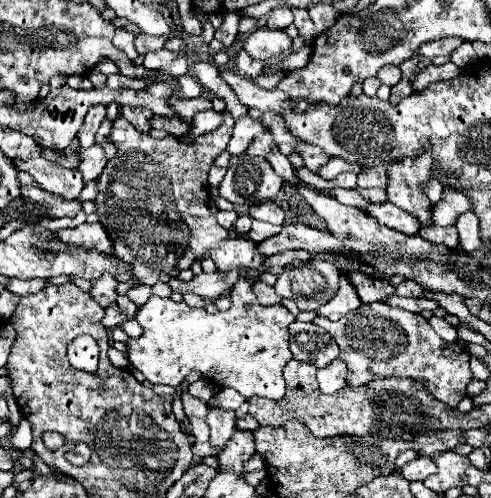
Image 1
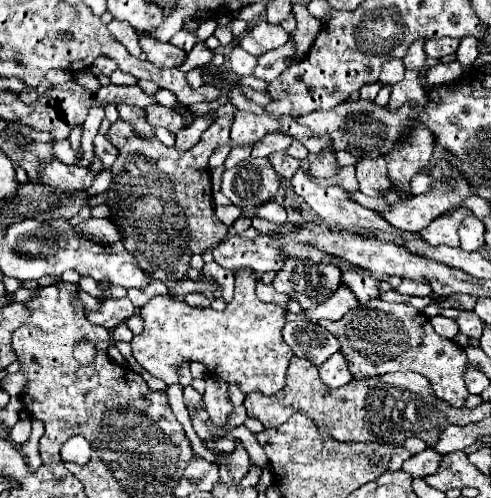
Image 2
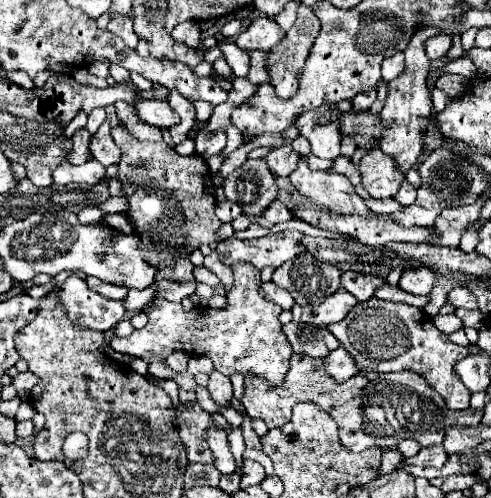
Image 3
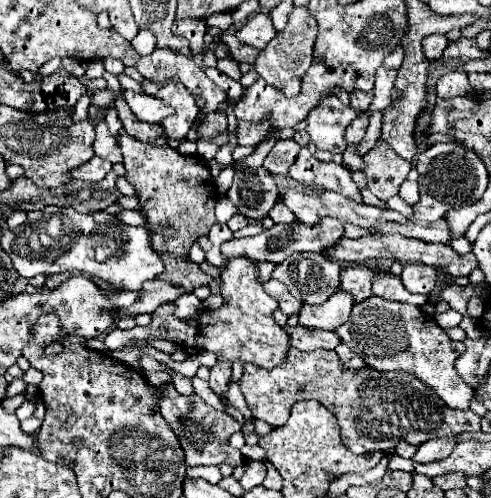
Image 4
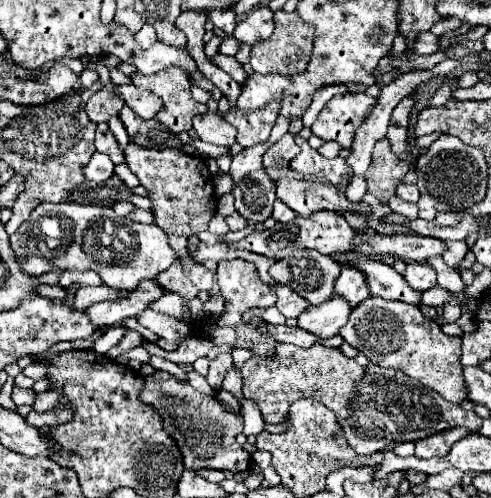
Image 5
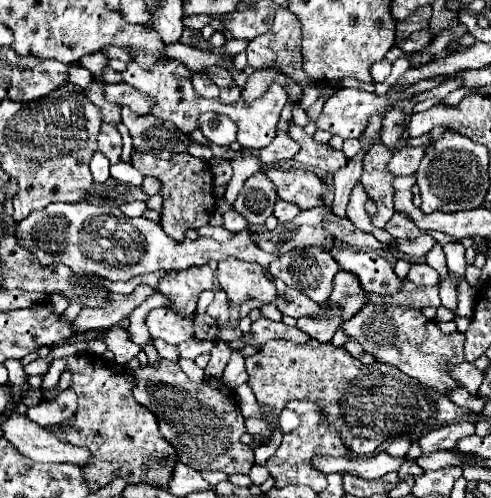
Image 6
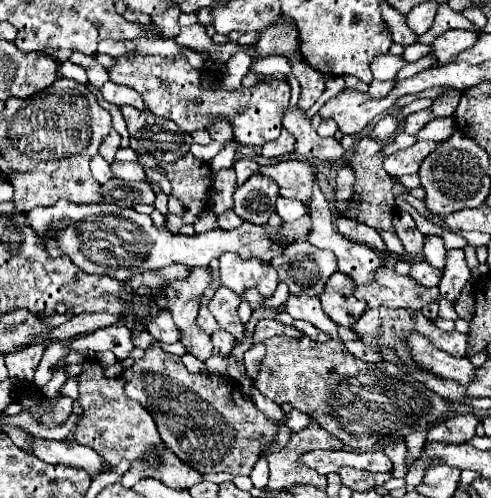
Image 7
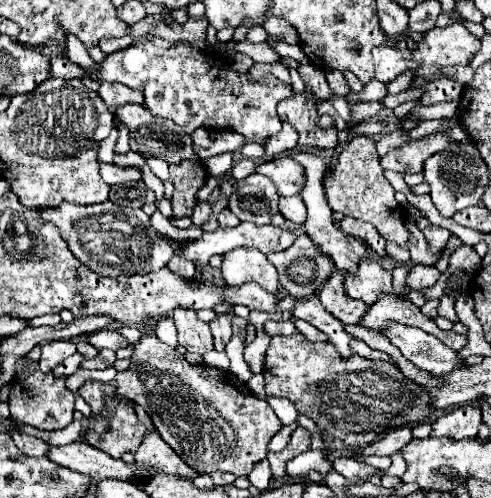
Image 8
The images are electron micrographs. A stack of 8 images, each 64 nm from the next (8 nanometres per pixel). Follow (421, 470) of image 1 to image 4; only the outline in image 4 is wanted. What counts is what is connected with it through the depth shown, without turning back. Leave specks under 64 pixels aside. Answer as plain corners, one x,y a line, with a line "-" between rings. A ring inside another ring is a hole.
438,438
438,440
428,440
418,446
418,452
412,456
414,462
426,464
426,462
438,462
446,458
456,446
456,440
452,438

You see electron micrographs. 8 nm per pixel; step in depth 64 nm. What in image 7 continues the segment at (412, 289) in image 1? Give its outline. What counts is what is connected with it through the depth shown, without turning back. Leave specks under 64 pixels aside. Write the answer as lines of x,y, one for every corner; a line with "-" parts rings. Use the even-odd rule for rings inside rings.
416,262
416,264
412,264
410,276
416,282
420,282
422,286
438,286
442,272
438,268
432,268
428,262

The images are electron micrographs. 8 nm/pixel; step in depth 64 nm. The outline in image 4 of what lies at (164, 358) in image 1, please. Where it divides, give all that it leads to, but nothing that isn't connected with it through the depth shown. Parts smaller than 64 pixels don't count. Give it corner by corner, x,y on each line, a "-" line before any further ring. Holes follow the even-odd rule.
234,258
228,262
226,270
220,276
222,288
220,294
224,298
222,308
212,312
202,310
197,318
178,318
174,314
176,306
172,302
166,302
158,306
152,312
152,322
144,328
136,326
132,330
118,330
112,328
104,344
110,350
124,350
130,344
138,342
150,342
150,340
168,340
176,346
186,346
186,348
198,348
198,350
208,350
214,352
218,362
242,362
242,364
254,364
264,370
272,370
278,364
286,360
288,348
290,348
290,338
282,326
278,326
272,318
272,312
278,310
278,304
274,298
270,298
262,290
262,282
258,278
258,268
252,260
248,258

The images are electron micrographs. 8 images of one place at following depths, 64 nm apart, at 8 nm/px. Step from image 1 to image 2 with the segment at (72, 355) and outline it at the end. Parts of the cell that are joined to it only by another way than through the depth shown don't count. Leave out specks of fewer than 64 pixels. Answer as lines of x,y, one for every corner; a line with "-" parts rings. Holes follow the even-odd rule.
82,340
82,342
76,344
76,348
74,348
76,362
80,362
80,364
92,364
94,356
96,356
96,346
92,342

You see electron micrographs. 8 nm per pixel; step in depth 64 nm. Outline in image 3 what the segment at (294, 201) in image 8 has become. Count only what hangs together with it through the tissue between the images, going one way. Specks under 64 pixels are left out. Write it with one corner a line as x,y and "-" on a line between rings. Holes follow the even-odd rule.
274,200
272,204
270,204
270,208
268,210
264,210
264,214
262,214
268,222
272,222
272,224
278,224
278,222
286,222
286,220
292,220
292,214
290,214
290,210
282,204
282,202
278,202
278,200

